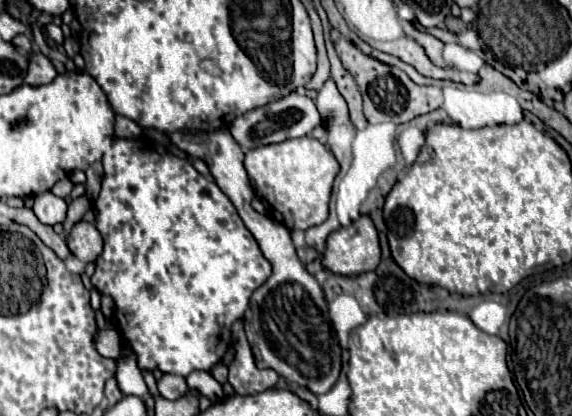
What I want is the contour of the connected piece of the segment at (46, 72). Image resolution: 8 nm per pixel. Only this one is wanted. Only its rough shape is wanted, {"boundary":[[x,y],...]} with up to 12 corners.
{"boundary":[[41,52],[29,56],[27,84],[49,84],[57,70]]}

